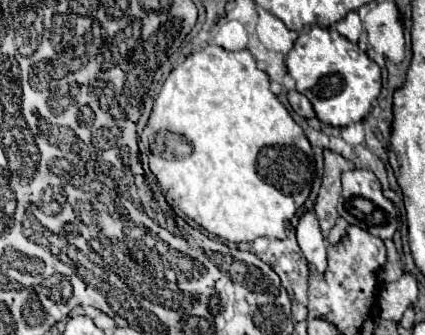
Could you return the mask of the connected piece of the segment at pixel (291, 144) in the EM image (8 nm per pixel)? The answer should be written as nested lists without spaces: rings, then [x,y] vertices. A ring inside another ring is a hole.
[[[207,44],[201,52],[187,56],[157,94],[141,140],[149,146],[151,172],[181,212],[209,234],[235,244],[253,242],[259,236],[285,238],[289,220],[311,192],[315,160],[309,140],[269,90],[269,78],[257,68],[249,50],[227,52]]]

